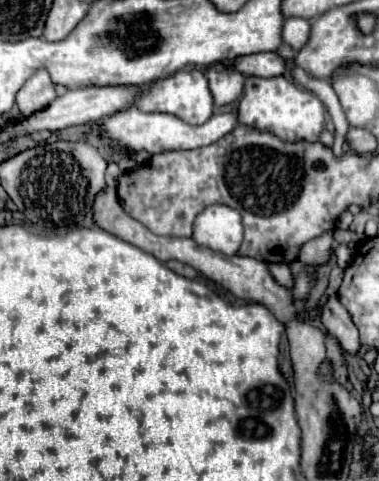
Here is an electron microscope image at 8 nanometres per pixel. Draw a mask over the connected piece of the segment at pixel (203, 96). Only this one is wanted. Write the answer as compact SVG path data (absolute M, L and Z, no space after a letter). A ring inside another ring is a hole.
M191 69L191 71L177 71L171 77L159 79L153 85L149 85L139 101L137 107L141 111L161 111L161 113L173 113L177 117L181 117L183 121L191 123L191 125L201 125L205 123L211 115L213 115L213 95L209 93L209 81L205 77L203 71L199 69Z

